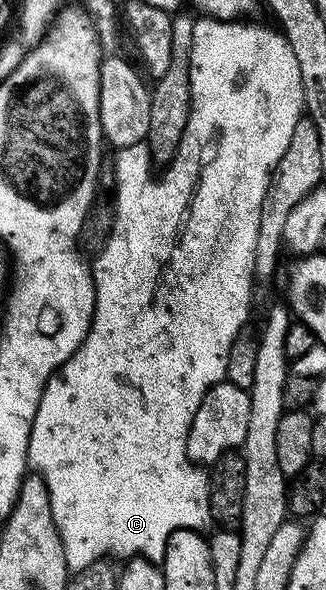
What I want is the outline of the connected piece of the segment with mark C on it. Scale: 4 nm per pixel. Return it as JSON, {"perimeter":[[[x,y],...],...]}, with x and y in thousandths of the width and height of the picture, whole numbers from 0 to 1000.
{"perimeter":[[[644,29],[601,31],[592,42],[592,83],[586,85],[586,190],[580,192],[580,205],[567,225],[555,232],[549,249],[537,254],[537,264],[528,266],[521,276],[497,285],[500,298],[485,303],[463,292],[469,285],[469,271],[463,254],[451,251],[448,241],[411,242],[393,249],[368,249],[350,258],[353,261],[353,380],[340,385],[340,400],[328,405],[328,414],[316,419],[316,427],[294,436],[291,446],[285,439],[285,464],[291,469],[291,529],[285,531],[285,544],[273,564],[261,571],[261,578],[242,588],[239,595],[224,598],[224,605],[212,605],[212,612],[178,617],[166,636],[147,642],[126,680],[113,686],[113,700],[101,707],[101,720],[89,734],[89,761],[83,763],[83,790],[98,800],[126,807],[132,819],[144,824],[150,836],[150,856],[163,869],[163,883],[175,903],[187,910],[187,924],[199,931],[199,951],[206,953],[209,969],[227,971],[261,964],[261,958],[273,958],[285,951],[319,944],[353,944],[340,941],[377,941],[374,944],[436,944],[457,949],[460,954],[488,958],[500,953],[500,939],[512,929],[518,910],[537,900],[555,897],[580,897],[583,900],[610,900],[623,897],[632,886],[650,885],[647,858],[641,856],[641,805],[620,790],[601,788],[574,776],[574,736],[586,725],[592,707],[604,700],[604,693],[617,686],[617,680],[629,673],[635,661],[660,649],[687,647],[696,634],[696,614],[702,612],[702,592],[715,585],[715,571],[727,571],[727,564],[742,554],[761,553],[764,541],[758,532],[770,527],[770,473],[782,466],[782,424],[788,422],[788,388],[801,388],[801,347],[813,341],[813,327],[819,317],[831,310],[831,297],[844,290],[850,273],[862,273],[862,264],[874,261],[874,251],[887,246],[887,237],[899,232],[899,219],[911,219],[911,205],[933,200],[936,183],[929,178],[929,146],[923,144],[923,117],[911,117],[911,97],[899,97],[899,83],[887,83],[877,63],[853,51],[828,53],[819,46],[791,46],[782,39],[758,39],[770,36],[712,36],[702,32],[650,32]]]}

